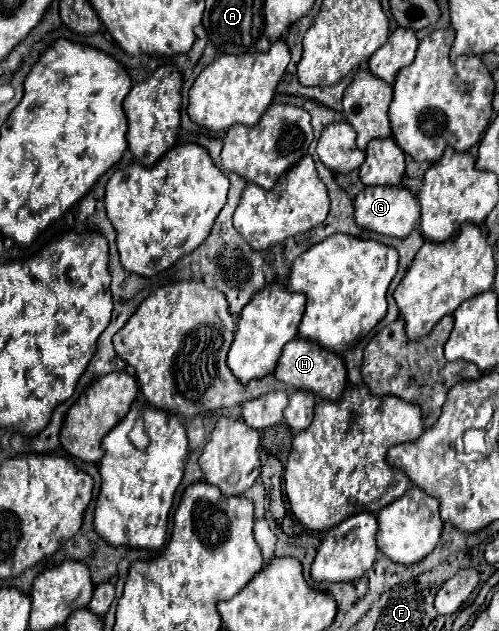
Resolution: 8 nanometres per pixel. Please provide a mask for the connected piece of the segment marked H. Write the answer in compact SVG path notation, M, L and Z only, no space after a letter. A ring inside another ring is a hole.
M296 338L284 346L274 376L292 388L302 388L302 390L314 392L316 396L326 398L326 400L338 400L340 392L346 386L344 360L338 354L322 348L320 344L316 344L312 340L304 340L304 338Z

